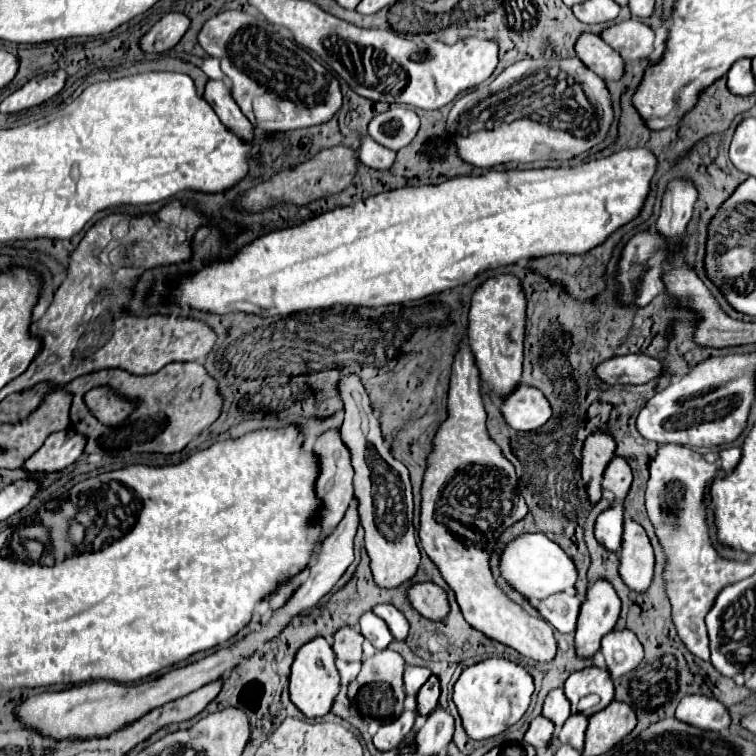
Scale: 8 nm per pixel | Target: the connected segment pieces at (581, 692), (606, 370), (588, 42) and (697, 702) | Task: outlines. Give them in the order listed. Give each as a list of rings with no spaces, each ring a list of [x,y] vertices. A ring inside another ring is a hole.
[[[587,667],[587,669],[581,669],[581,671],[575,671],[567,681],[565,681],[565,695],[571,703],[571,713],[577,711],[577,701],[585,695],[591,695],[591,693],[597,693],[601,697],[599,705],[591,707],[587,711],[587,717],[589,715],[595,715],[597,711],[605,709],[611,701],[613,701],[613,681],[611,681],[611,675],[607,673],[607,669],[599,669],[599,667]]]
[[[623,355],[611,357],[597,367],[597,375],[605,383],[631,383],[643,385],[663,375],[663,365],[649,355]]]
[[[593,33],[581,35],[577,39],[575,53],[585,63],[585,67],[589,67],[601,79],[609,79],[609,81],[621,79],[625,63],[619,57],[619,53],[609,49],[607,43],[599,35],[593,35]]]
[[[687,695],[685,699],[681,699],[675,717],[693,727],[711,731],[723,731],[731,723],[727,709],[717,699],[703,695]]]

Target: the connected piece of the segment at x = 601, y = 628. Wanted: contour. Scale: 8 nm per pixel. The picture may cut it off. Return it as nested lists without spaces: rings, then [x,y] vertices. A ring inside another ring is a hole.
[[[597,579],[587,587],[587,597],[577,617],[575,645],[581,657],[593,657],[599,651],[605,633],[613,631],[621,613],[621,601],[607,579]]]

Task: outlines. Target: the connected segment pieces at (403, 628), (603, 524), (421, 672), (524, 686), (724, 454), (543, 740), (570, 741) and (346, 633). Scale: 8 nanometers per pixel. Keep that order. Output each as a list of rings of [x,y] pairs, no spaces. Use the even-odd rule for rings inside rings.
[[[377,605],[377,607],[373,607],[373,613],[377,617],[381,617],[389,625],[389,629],[391,629],[391,633],[393,633],[395,639],[403,641],[407,637],[409,623],[407,623],[405,615],[397,607],[393,607],[393,605]]]
[[[615,505],[605,509],[595,521],[595,539],[607,547],[609,551],[621,549],[621,535],[623,535],[623,505]]]
[[[405,667],[405,691],[407,691],[407,707],[415,707],[415,697],[421,685],[431,677],[431,671],[425,667]]]
[[[491,657],[477,665],[467,667],[461,673],[457,683],[453,685],[453,703],[459,711],[465,733],[471,739],[479,741],[495,737],[503,733],[507,727],[515,725],[525,715],[531,701],[531,693],[533,693],[533,677],[521,665],[515,665],[507,659]]]
[[[729,447],[729,449],[723,449],[723,451],[719,453],[721,469],[723,469],[725,473],[733,471],[733,467],[739,463],[739,459],[741,459],[741,449],[739,449],[739,447]]]
[[[543,715],[535,717],[525,733],[525,741],[535,749],[547,749],[553,739],[553,723]]]
[[[577,713],[577,715],[571,715],[565,725],[561,727],[561,731],[557,733],[557,739],[559,743],[563,745],[571,745],[575,747],[577,751],[583,751],[583,743],[585,743],[585,729],[587,729],[587,717]]]
[[[341,627],[335,635],[333,635],[333,651],[337,655],[337,659],[343,661],[361,661],[361,643],[363,643],[363,635],[355,629],[355,627]]]

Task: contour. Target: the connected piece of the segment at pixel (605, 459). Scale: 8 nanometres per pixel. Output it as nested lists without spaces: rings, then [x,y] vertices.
[[[597,431],[597,435],[589,435],[583,453],[581,453],[581,477],[587,487],[589,503],[599,503],[601,499],[601,479],[603,471],[615,455],[615,441],[613,437],[605,435],[605,431]]]

